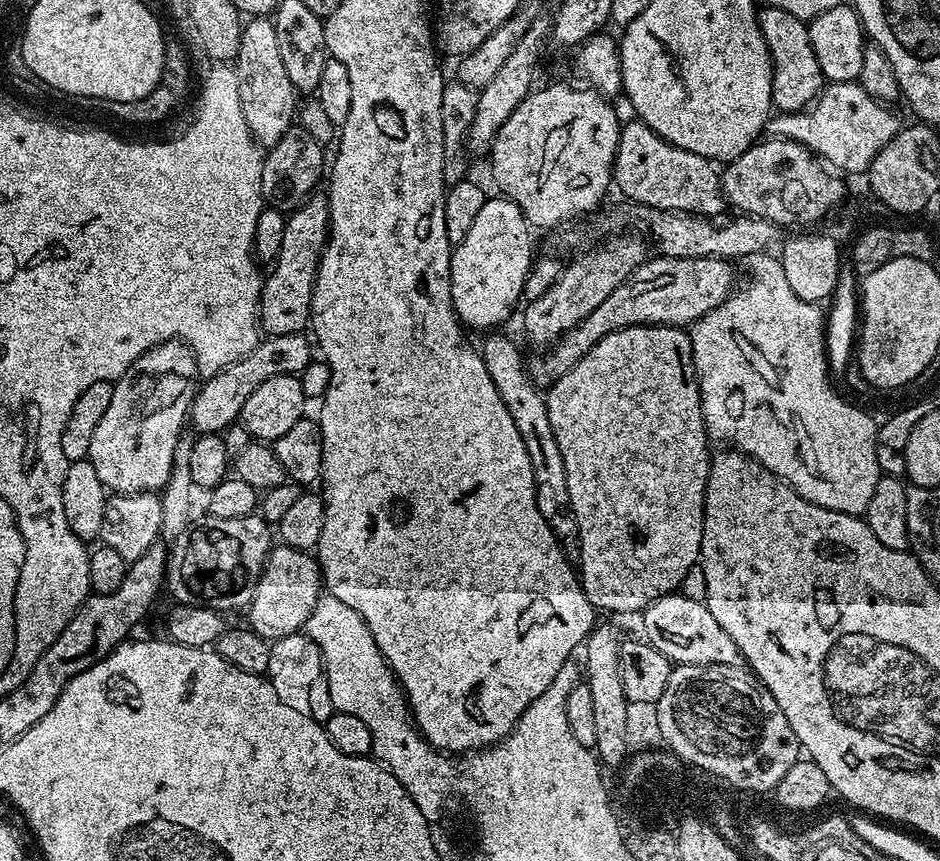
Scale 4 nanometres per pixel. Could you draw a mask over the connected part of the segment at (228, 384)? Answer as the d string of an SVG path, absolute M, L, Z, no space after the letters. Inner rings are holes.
M295 332L281 336L268 336L261 339L248 355L236 360L230 366L221 368L218 374L207 377L197 387L190 409L190 424L197 429L197 433L206 432L223 433L229 424L239 417L242 406L246 406L246 398L266 382L266 378L275 376L295 376L314 359L314 348L307 335ZM312 347L312 348L311 348ZM313 352L313 353L312 353Z

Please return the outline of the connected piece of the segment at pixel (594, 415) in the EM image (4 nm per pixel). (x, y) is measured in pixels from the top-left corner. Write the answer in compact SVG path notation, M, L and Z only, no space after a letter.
M632 325L614 330L602 338L562 378L558 378L547 389L550 426L554 426L554 438L558 438L558 450L562 450L562 462L566 462L566 490L570 490L570 506L580 531L580 555L578 575L584 588L584 599L589 600L593 609L604 612L643 613L652 603L663 596L671 596L683 585L686 574L700 563L702 530L704 529L704 495L710 471L710 437L704 423L700 387L692 357L692 343L683 327L666 325Z

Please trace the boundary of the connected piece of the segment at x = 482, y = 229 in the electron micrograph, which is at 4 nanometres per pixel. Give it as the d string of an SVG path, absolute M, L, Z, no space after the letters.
M507 198L485 199L478 218L462 242L455 244L450 262L450 298L456 318L465 329L496 330L521 303L524 279L532 269L534 251L528 220Z

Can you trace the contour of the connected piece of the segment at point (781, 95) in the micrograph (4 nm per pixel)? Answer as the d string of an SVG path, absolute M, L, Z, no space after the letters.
M765 7L759 13L760 29L766 38L768 53L772 59L772 106L777 113L802 112L820 95L826 81L820 74L818 58L814 58L814 46L810 46L810 34L805 21L786 10Z

